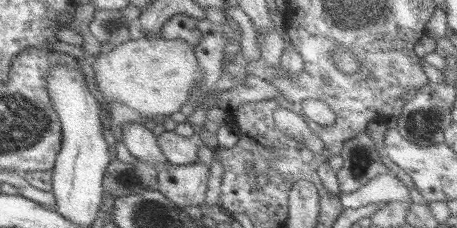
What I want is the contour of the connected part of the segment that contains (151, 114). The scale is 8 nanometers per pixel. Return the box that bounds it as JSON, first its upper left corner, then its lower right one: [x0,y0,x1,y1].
[91,37,201,119]

